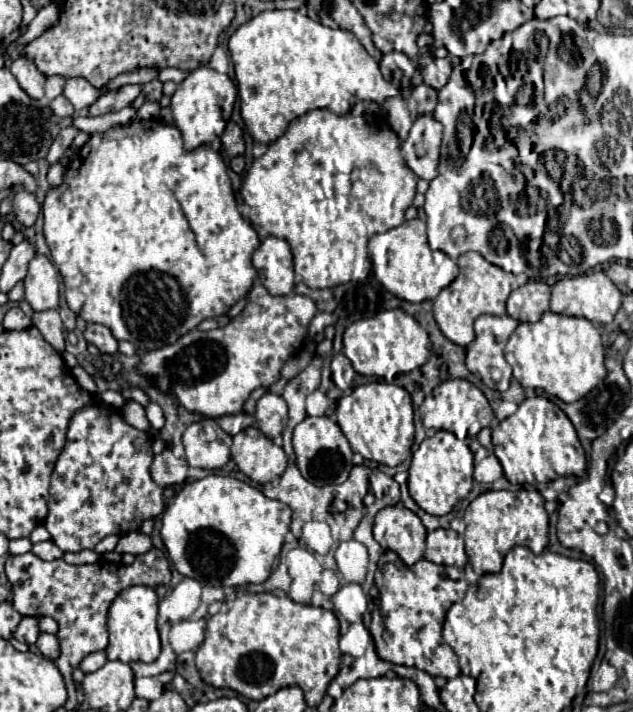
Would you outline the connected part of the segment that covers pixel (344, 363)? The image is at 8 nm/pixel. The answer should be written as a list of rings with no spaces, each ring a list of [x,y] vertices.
[[[337,354],[337,356],[331,360],[330,368],[333,382],[347,394],[347,392],[351,390],[356,376],[356,372],[353,366],[351,366],[351,362],[349,362],[349,359],[345,358],[343,354]]]

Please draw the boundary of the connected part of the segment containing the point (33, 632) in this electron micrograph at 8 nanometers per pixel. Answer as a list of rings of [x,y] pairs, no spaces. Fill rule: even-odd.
[[[21,618],[13,638],[17,638],[19,642],[27,642],[27,644],[35,644],[35,640],[39,638],[39,620],[37,618]]]

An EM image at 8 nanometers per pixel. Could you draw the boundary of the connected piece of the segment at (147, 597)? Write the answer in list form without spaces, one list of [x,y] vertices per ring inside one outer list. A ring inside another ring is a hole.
[[[131,586],[119,592],[107,616],[107,630],[109,630],[107,658],[109,660],[151,662],[159,656],[161,642],[159,642],[159,632],[157,632],[157,602],[159,598],[155,590],[147,586]]]

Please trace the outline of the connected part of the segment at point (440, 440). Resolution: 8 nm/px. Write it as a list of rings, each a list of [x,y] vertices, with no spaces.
[[[439,430],[435,436],[425,438],[413,454],[407,478],[410,496],[427,514],[445,516],[471,492],[473,471],[474,454],[466,442],[457,440],[451,432]]]

